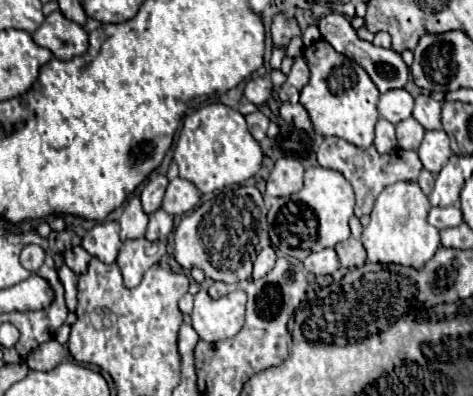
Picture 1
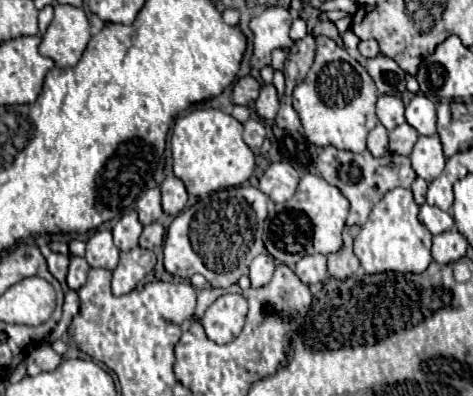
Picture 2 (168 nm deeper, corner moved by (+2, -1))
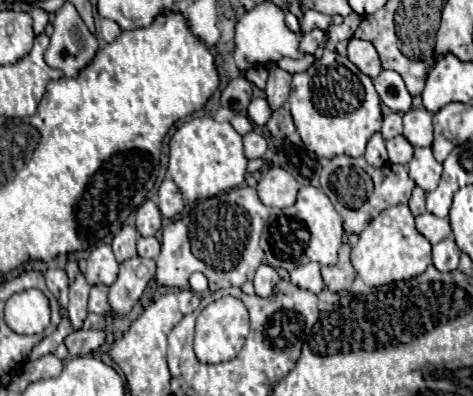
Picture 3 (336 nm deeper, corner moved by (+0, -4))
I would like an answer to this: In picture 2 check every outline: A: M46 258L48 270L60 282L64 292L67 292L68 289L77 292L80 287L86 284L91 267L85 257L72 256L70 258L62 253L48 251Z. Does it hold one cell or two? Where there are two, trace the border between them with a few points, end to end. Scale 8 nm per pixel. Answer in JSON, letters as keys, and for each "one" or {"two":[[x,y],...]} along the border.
{"A":{"two":[[71,258],[66,273],[66,286],[68,288]]}}

